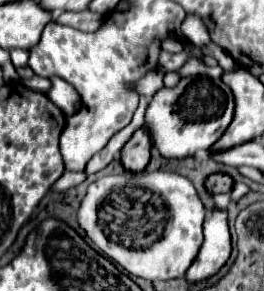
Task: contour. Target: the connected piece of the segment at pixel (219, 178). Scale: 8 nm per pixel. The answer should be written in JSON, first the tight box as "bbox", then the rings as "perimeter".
{"bbox":[206,173,232,195],"perimeter":[[[214,173],[206,179],[206,189],[210,195],[216,193],[228,193],[232,189],[232,177],[224,175],[224,173]]]}

